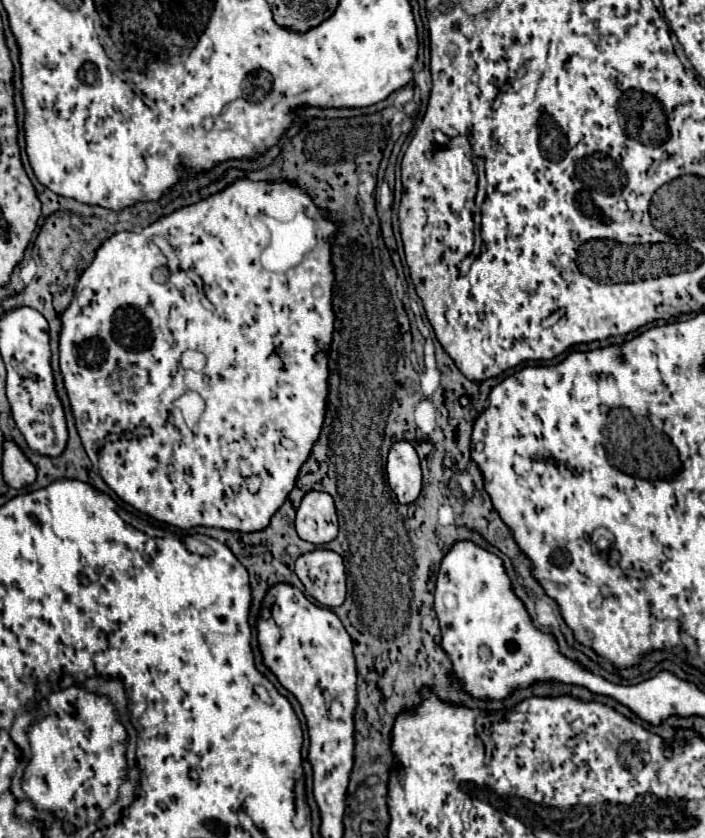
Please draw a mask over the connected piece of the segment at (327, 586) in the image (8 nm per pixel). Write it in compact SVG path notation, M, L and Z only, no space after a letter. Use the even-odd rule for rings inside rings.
M316 549L296 561L296 575L320 605L342 605L346 595L346 571L338 553Z

